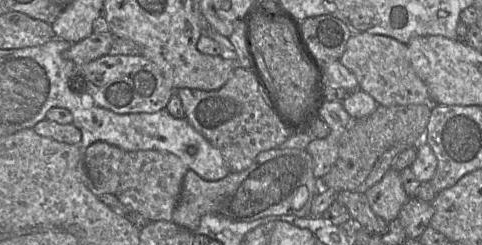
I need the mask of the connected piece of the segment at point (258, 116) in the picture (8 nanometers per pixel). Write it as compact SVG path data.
M236 66L225 85L215 91L181 88L175 94L181 100L184 118L220 150L230 172L247 169L260 152L278 148L292 135L264 100L250 69Z

